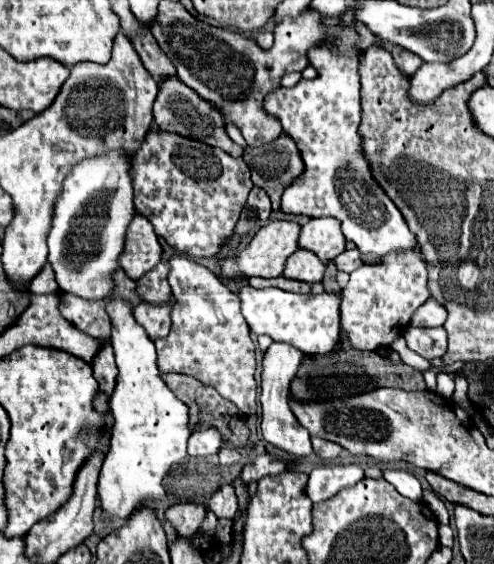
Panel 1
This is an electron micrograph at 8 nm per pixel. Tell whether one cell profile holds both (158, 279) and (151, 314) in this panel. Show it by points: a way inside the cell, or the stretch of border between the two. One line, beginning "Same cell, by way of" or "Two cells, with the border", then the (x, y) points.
Two cells, with the border (141, 300), (148, 300), (150, 303), (155, 304), (164, 304), (165, 300), (169, 299), (169, 296), (173, 296)

